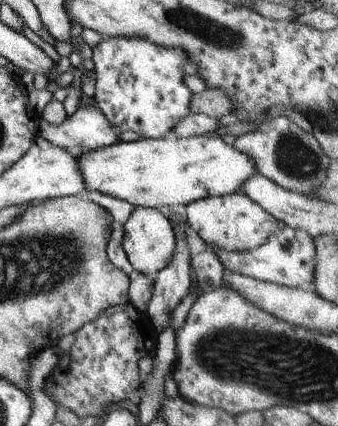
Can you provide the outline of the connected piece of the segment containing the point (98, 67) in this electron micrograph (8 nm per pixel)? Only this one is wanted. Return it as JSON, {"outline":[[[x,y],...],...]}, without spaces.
{"outline":[[[106,37],[91,48],[92,70],[96,73],[95,92],[92,98],[99,111],[110,125],[122,131],[130,130],[141,134],[144,139],[158,139],[171,135],[174,123],[189,113],[189,100],[192,94],[182,82],[181,66],[187,56],[180,49],[165,49],[140,37]]]}

